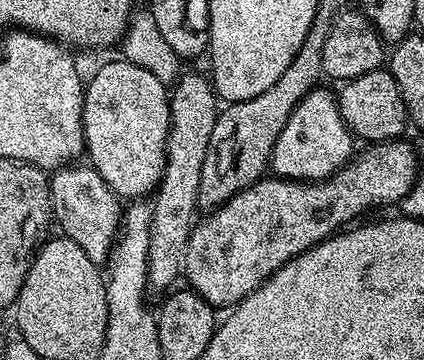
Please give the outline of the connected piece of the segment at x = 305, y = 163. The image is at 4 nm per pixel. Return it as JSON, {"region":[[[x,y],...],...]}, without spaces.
{"region":[[[325,88],[311,90],[298,108],[286,120],[282,136],[274,144],[270,170],[275,177],[290,178],[294,182],[320,182],[337,174],[354,157],[354,135],[344,122],[344,112],[335,93]]]}

